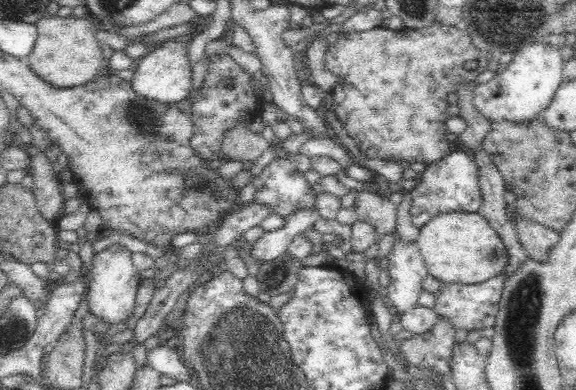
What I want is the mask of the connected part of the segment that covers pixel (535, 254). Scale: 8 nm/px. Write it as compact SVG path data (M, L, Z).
M514 214L513 220L520 243L529 259L546 261L548 252L558 243L560 236L552 228L530 222Z

